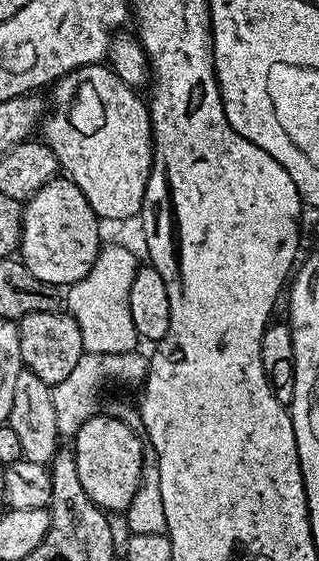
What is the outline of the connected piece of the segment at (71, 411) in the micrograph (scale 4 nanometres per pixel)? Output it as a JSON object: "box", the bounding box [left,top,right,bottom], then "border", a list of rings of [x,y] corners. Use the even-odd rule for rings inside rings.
{"box":[51,350,148,438],"border":[[[127,350],[123,354],[95,354],[85,352],[80,356],[78,365],[71,370],[63,380],[52,385],[51,394],[55,420],[57,422],[58,435],[60,437],[72,438],[76,436],[79,426],[95,415],[94,408],[99,400],[101,388],[107,380],[113,379],[117,382],[140,383],[148,372],[148,359],[133,350]]]}

